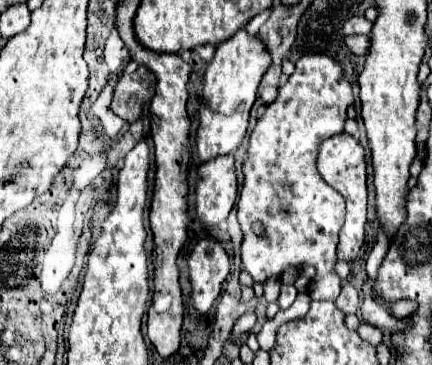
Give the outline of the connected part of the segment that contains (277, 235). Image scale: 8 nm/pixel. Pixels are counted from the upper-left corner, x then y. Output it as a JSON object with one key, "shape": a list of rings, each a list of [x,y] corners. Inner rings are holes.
{"shape":[[[314,54],[314,56],[302,56],[298,62],[296,62],[296,70],[294,74],[288,78],[288,82],[284,86],[278,88],[278,98],[266,106],[266,112],[258,118],[252,134],[250,134],[250,146],[248,146],[248,152],[246,152],[246,158],[244,158],[244,164],[242,164],[242,172],[244,172],[244,186],[242,186],[242,192],[240,192],[240,202],[238,202],[238,224],[242,228],[242,244],[240,244],[240,252],[242,252],[242,268],[256,280],[256,282],[266,282],[268,278],[272,276],[280,276],[280,272],[292,264],[292,266],[314,266],[317,270],[317,276],[322,280],[322,285],[316,285],[315,293],[309,293],[312,300],[315,301],[332,301],[338,298],[341,292],[341,279],[334,274],[334,264],[336,264],[336,244],[338,244],[338,234],[340,234],[340,228],[344,226],[344,216],[346,216],[346,202],[342,198],[340,192],[336,192],[332,186],[328,186],[324,182],[324,178],[318,174],[316,170],[316,154],[318,154],[318,144],[338,132],[344,132],[344,122],[346,122],[346,108],[354,102],[354,96],[352,96],[352,86],[350,82],[342,76],[342,68],[338,62],[334,62],[332,58],[324,56],[324,54]],[[254,220],[260,220],[264,226],[266,226],[266,238],[260,238],[252,232],[252,222]]]}

